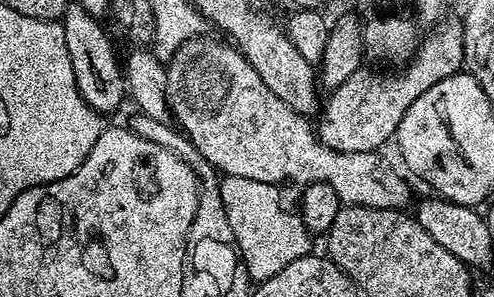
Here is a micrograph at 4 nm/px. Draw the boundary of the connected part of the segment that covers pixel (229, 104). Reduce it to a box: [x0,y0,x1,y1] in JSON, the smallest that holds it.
[166,37,411,209]

